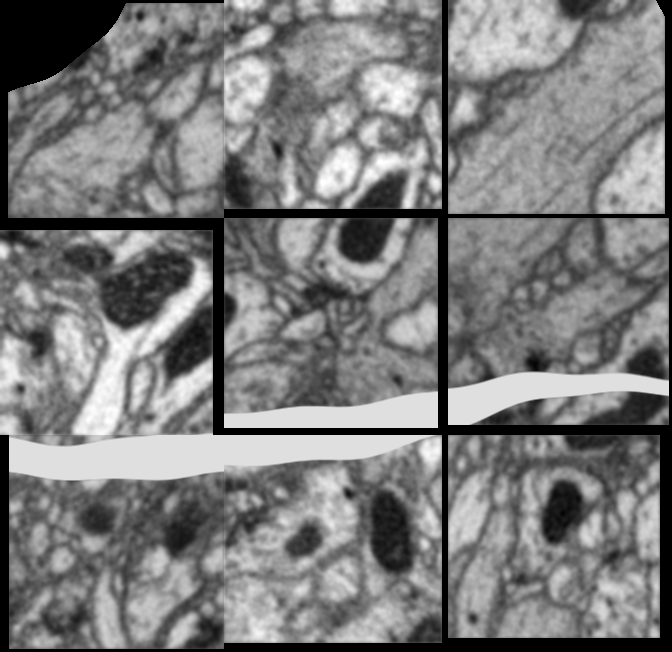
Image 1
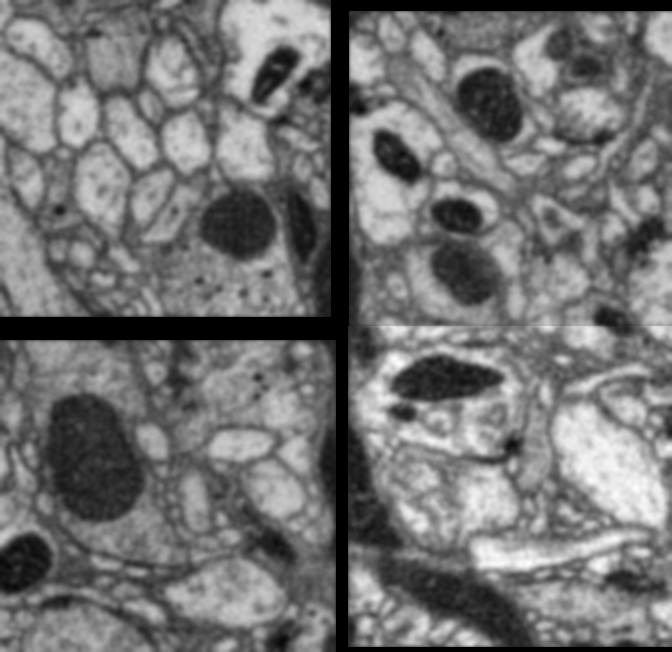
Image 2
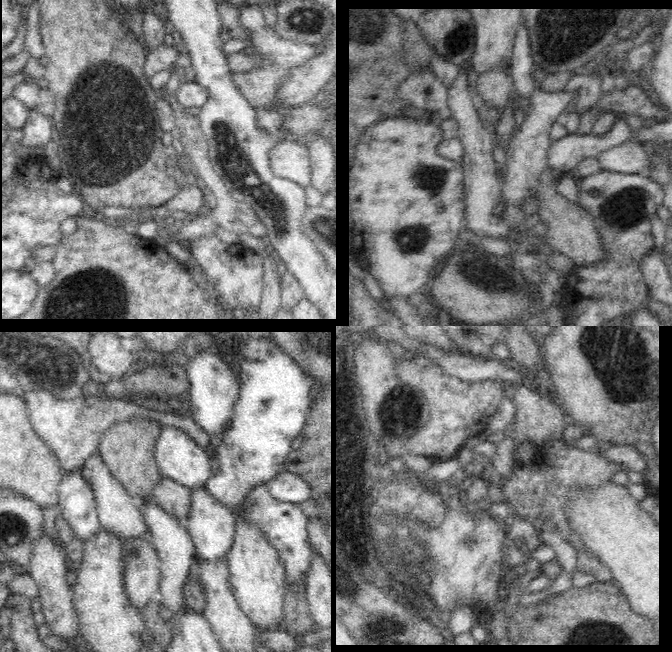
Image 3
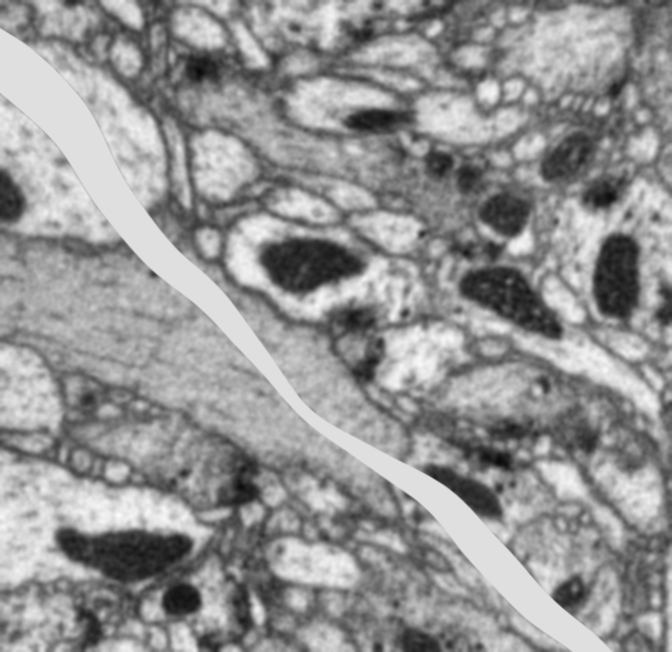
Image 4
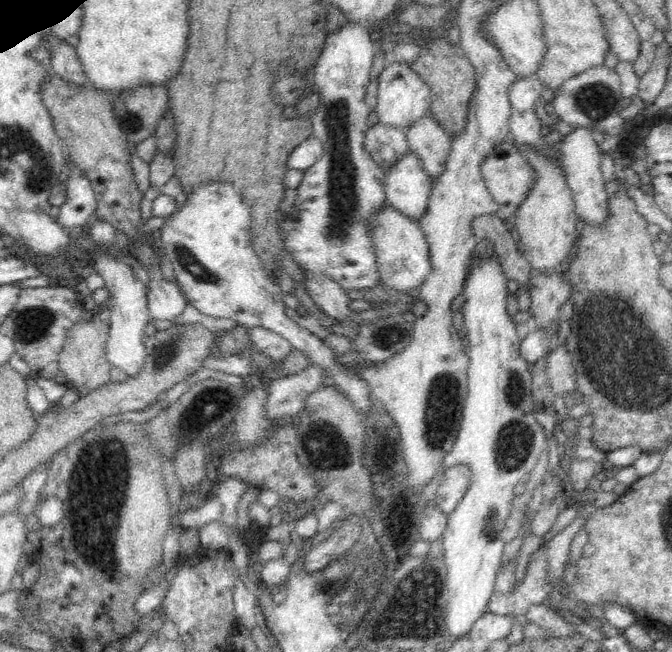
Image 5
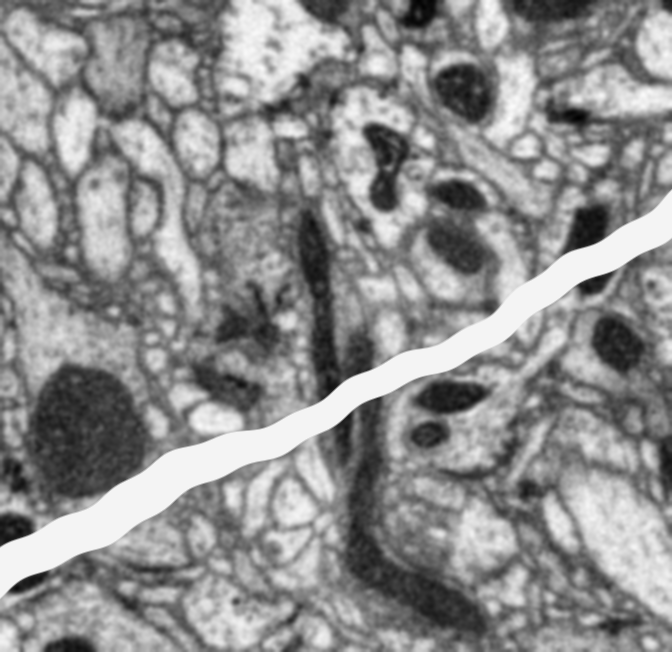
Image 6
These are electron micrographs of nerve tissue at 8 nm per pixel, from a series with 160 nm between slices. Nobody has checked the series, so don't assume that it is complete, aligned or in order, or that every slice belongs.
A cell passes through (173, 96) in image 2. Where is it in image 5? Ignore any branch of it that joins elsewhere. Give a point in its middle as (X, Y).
(403, 99)

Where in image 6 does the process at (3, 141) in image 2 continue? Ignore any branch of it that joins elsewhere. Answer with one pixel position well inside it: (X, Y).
(0, 163)

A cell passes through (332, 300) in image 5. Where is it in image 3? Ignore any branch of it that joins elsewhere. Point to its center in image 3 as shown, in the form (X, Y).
(321, 599)

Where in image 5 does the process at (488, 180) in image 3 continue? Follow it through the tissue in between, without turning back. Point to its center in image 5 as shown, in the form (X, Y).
(166, 301)

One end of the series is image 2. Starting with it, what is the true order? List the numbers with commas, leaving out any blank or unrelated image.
2, 6, 3, 5, 1, 4

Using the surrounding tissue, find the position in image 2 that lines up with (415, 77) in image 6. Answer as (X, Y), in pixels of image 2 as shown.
(441, 92)

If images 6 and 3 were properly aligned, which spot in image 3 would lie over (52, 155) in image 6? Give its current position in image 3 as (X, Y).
(60, 494)

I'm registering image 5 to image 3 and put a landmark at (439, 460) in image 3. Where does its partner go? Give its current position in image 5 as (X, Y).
(292, 506)

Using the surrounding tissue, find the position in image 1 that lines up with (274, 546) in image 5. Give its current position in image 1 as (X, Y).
(241, 533)

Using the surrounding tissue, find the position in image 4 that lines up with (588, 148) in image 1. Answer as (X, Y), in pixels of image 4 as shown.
(13, 318)

